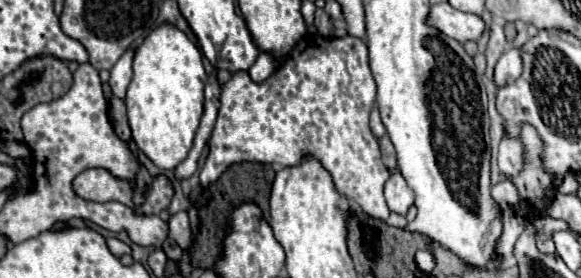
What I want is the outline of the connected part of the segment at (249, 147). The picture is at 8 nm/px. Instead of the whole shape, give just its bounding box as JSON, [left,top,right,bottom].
[200,35,390,219]

